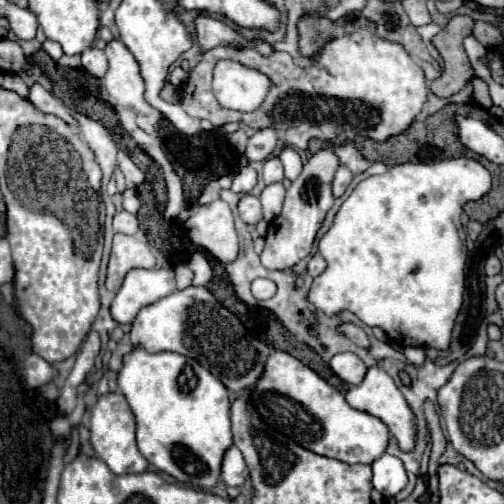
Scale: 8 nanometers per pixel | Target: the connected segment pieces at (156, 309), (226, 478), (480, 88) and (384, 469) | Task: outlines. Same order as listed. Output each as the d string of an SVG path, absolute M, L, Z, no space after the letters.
M193 285L143 307L133 321L129 337L133 347L143 347L147 353L173 351L195 359L235 393L259 381L265 371L267 357L273 351L263 341L251 337L241 321L225 309L207 287Z
M235 445L229 447L223 457L223 469L221 469L223 483L229 487L241 487L247 477L249 477L249 469L241 451Z
M473 79L473 83L477 83L477 85L473 85L473 91L475 91L475 101L477 101L483 109L491 107L493 103L491 103L491 97L489 97L487 83L483 83L481 79Z
M381 455L373 465L373 485L385 497L395 497L407 485L407 471L399 457Z

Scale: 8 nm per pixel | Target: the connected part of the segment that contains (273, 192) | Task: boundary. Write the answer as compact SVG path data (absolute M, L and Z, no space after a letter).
M271 183L263 189L261 193L261 205L263 205L263 217L265 221L271 221L273 217L277 217L281 213L281 205L283 205L283 197L285 197L285 187L283 183Z

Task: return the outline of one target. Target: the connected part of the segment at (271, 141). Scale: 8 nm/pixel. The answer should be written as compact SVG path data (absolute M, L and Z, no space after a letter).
M261 129L249 139L245 157L249 161L265 161L275 149L275 145L277 145L277 133L273 129Z

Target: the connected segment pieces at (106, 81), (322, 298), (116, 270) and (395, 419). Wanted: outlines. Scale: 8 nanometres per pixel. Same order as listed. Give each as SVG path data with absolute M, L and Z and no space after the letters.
M113 39L107 43L105 55L109 59L109 71L100 79L101 98L115 107L131 107L137 113L153 113L161 117L159 111L149 107L143 99L145 87L131 51L119 39Z
M467 157L404 163L385 175L373 175L361 181L341 205L331 229L319 241L319 253L327 261L327 269L315 277L309 301L325 315L349 309L365 325L381 327L401 347L447 349L466 289L463 269L468 250L461 222L463 205L469 199L481 199L489 189L489 171Z
M115 233L109 269L107 269L107 289L115 293L121 287L127 271L135 267L143 267L143 269L155 267L155 255L151 253L147 241L141 241L131 235Z
M373 365L367 369L367 375L365 379L357 385L357 387L351 387L345 395L347 403L359 411L365 411L365 413L371 413L375 417L379 417L387 427L389 431L397 437L399 441L399 447L403 451L411 451L413 449L413 441L415 441L415 417L405 401L405 397L401 395L399 387L395 385L395 381L379 367L379 365Z

